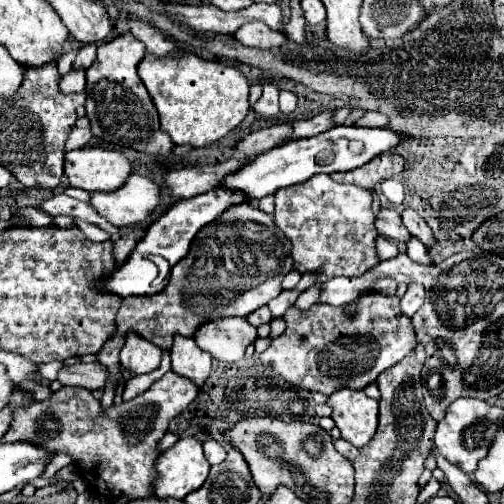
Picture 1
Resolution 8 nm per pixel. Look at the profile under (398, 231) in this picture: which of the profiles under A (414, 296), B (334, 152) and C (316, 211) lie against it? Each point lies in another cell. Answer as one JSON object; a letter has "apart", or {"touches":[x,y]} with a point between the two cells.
{"A":"apart","B":"apart","C":{"touches":[374,225]}}

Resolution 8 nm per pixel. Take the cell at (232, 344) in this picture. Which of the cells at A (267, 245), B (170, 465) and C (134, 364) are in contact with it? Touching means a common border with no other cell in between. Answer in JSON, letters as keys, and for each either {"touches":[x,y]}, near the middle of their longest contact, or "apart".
{"A":{"touches":[217,319]},"B":"apart","C":"apart"}

